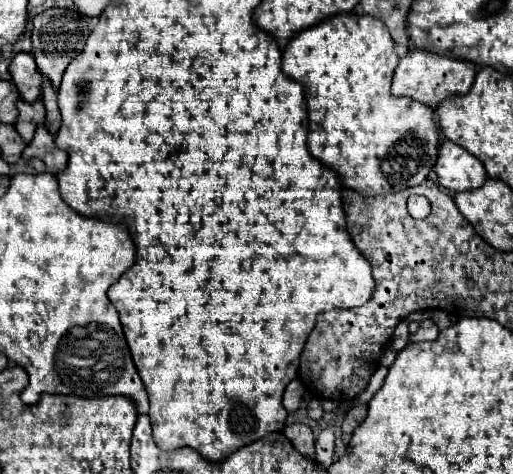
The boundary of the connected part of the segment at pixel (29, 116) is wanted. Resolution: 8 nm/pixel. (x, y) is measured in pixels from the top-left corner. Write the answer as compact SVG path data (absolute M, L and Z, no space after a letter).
M20 101L18 111L20 111L20 115L18 115L18 121L16 121L16 129L18 129L20 137L26 143L30 143L36 127L44 123L44 115L46 115L44 105L42 105L42 101L36 101L36 103Z

